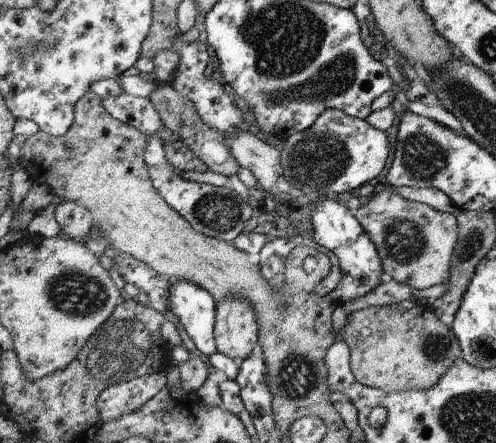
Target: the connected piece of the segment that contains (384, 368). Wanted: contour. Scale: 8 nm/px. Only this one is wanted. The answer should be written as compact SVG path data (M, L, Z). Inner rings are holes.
M396 303L364 308L350 314L344 328L333 334L336 334L336 341L344 342L350 349L350 368L355 379L363 385L379 388L387 393L432 388L462 354L451 327L444 326L431 311L431 307L420 305L414 305L408 310L402 310Z

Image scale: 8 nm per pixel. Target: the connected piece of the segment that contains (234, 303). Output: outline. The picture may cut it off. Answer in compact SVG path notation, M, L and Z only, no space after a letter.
M226 296L216 303L214 338L219 353L239 362L248 358L259 340L256 312L242 296Z

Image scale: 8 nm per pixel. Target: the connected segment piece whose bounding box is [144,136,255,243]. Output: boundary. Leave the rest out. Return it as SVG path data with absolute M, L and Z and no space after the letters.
M147 136L146 140L148 140L148 144L145 145L144 158L149 175L154 188L168 203L168 206L186 219L196 232L202 232L203 235L218 240L232 242L244 230L246 222L255 215L251 203L231 187L217 187L184 179L181 172L171 167L166 160L160 138Z

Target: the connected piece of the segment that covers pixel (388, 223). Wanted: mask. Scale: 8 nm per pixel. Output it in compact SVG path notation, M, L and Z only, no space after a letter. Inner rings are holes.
M380 185L370 198L363 200L354 216L374 243L387 278L417 289L446 283L452 270L452 254L458 242L455 214L406 200L395 192L395 188Z

